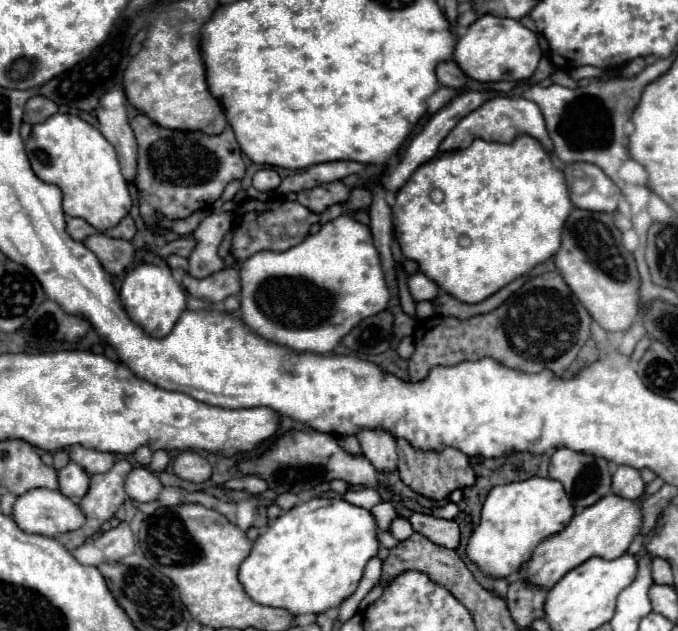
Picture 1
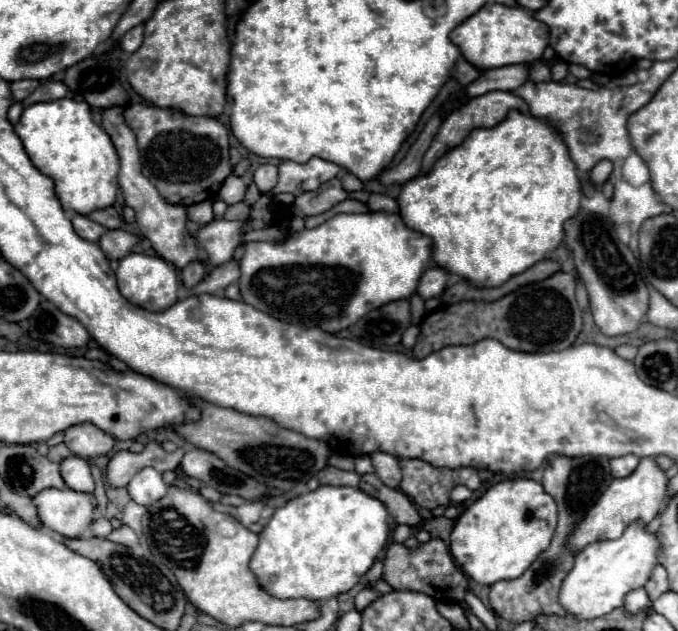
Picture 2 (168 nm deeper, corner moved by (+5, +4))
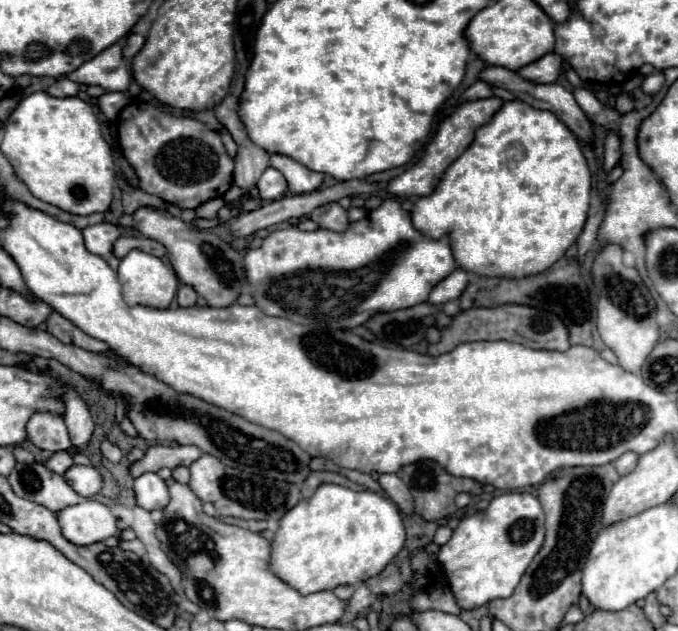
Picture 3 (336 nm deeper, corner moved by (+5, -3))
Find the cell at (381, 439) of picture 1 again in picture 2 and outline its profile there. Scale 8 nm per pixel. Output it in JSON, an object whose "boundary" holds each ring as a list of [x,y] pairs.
{"boundary":[[[375,451],[369,455],[371,463],[375,467],[377,477],[389,485],[389,487],[397,487],[401,483],[401,469],[399,469],[399,461],[397,457],[393,457],[391,453],[383,453],[383,451]]]}

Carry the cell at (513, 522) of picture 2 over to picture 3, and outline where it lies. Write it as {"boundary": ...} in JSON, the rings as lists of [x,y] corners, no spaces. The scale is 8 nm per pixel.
{"boundary":[[[507,492],[489,502],[485,510],[461,518],[447,544],[441,546],[437,562],[461,610],[475,610],[495,598],[513,594],[523,572],[539,552],[545,538],[545,514],[539,500],[527,492]]]}

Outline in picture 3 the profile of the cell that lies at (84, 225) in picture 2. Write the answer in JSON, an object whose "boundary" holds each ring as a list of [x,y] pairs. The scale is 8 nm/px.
{"boundary":[[[109,222],[87,226],[81,232],[83,232],[83,238],[85,238],[87,250],[91,254],[97,254],[97,256],[111,254],[111,248],[113,248],[115,240],[121,236],[119,226],[117,224],[109,224]]]}

